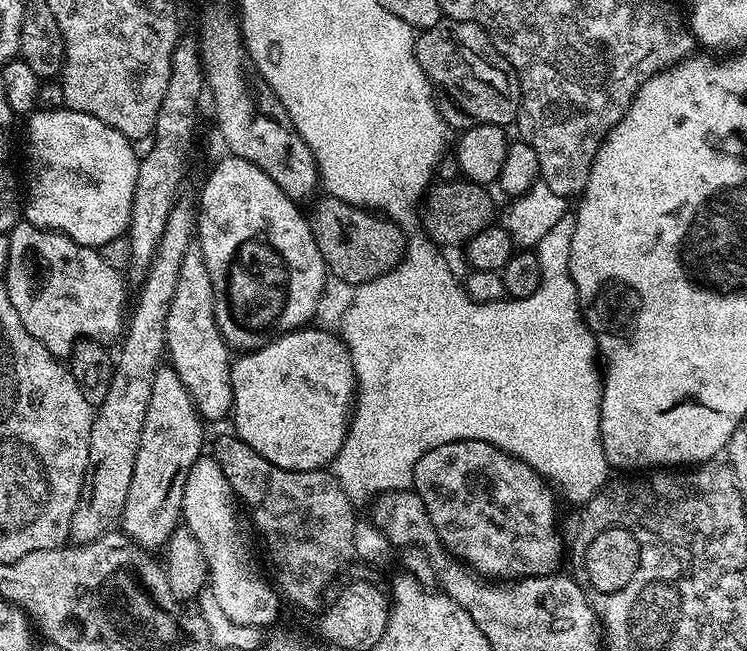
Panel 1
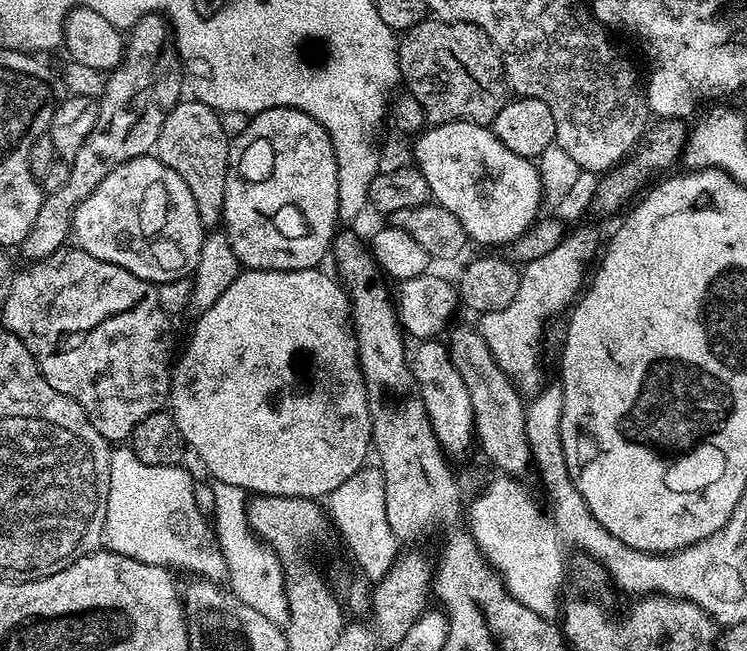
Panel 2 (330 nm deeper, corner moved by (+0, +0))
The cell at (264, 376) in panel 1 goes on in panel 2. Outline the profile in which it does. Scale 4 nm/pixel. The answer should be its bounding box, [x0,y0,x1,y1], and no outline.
[170,267,372,500]

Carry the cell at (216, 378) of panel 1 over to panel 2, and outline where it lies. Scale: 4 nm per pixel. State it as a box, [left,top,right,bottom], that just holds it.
[154,98,229,230]

